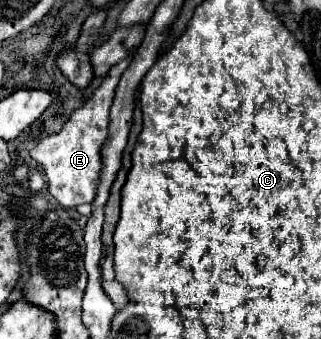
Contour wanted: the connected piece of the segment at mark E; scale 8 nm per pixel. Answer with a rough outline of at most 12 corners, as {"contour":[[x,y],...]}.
{"contour":[[118,79],[30,151],[64,209],[92,203]]}

